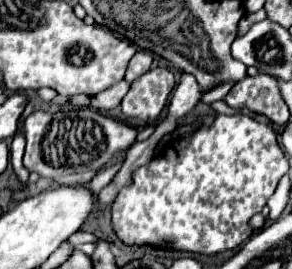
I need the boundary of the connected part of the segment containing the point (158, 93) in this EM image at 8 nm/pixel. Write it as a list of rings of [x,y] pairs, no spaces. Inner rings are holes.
[[[152,68],[144,76],[132,82],[128,94],[122,100],[122,112],[126,118],[138,118],[144,122],[156,120],[168,102],[176,85],[175,78],[166,68]]]

